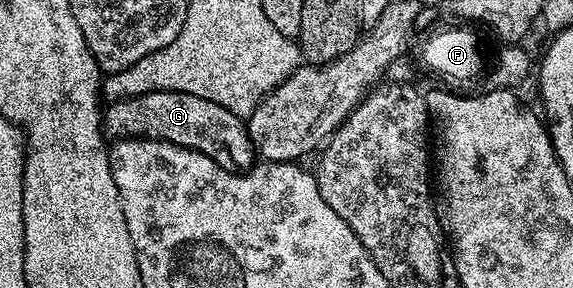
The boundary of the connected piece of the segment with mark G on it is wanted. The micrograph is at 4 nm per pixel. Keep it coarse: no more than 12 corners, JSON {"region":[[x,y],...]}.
{"region":[[194,93],[107,104],[105,136],[147,137],[251,171],[245,120]]}

